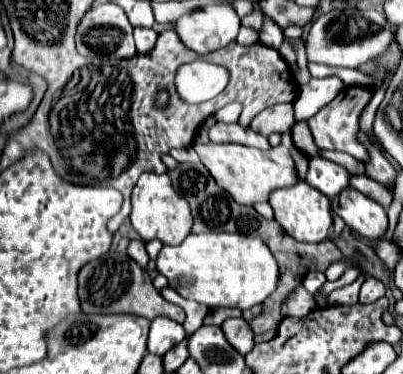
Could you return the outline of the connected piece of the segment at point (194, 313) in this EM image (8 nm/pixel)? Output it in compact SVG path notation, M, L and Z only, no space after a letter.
M169 286L163 288L163 290L159 290L159 292L161 292L161 296L163 296L167 302L173 302L173 304L177 304L177 306L181 306L181 308L185 310L187 320L183 322L183 328L187 330L187 334L193 334L193 332L203 324L207 312L209 312L209 308L207 308L205 304L199 304L199 302L195 302L195 300L187 300L187 298L179 296L177 292L173 292Z

